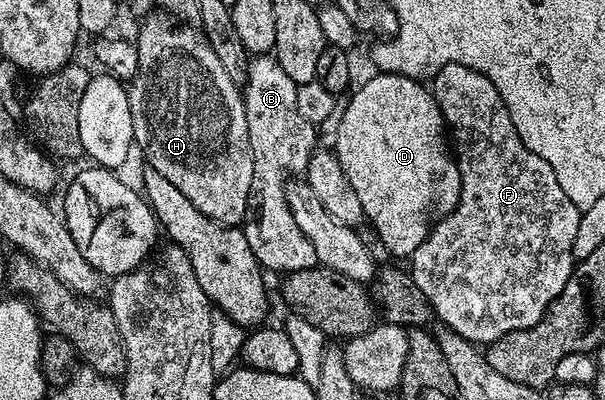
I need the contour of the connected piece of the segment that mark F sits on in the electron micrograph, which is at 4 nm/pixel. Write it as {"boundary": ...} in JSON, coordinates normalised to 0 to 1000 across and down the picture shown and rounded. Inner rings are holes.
{"boundary":[[[745,158],[724,173],[724,183],[712,190],[711,225],[714,240],[721,245],[721,260],[744,330],[745,355],[750,360],[754,410],[760,418],[760,510],[714,570],[714,580],[704,593],[704,603],[698,603],[698,613],[691,613],[691,623],[684,623],[684,633],[678,640],[678,658],[681,658],[678,675],[691,723],[704,733],[714,765],[716,790],[722,800],[729,798],[726,805],[732,815],[770,843],[779,858],[805,863],[836,833],[850,833],[883,815],[902,783],[907,763],[926,740],[936,703],[945,690],[949,665],[945,615],[949,593],[955,593],[955,563],[962,533],[952,520],[949,503],[942,503],[942,493],[929,483],[929,463],[922,463],[922,443],[916,443],[916,423],[909,423],[909,413],[902,413],[902,403],[896,403],[889,383],[876,383],[876,373],[869,373],[863,343],[856,343],[856,323],[850,323],[850,303],[843,303],[843,283],[830,243],[823,243],[823,223],[817,223],[817,213],[810,213],[810,203],[797,193],[797,183],[770,163]]]}

